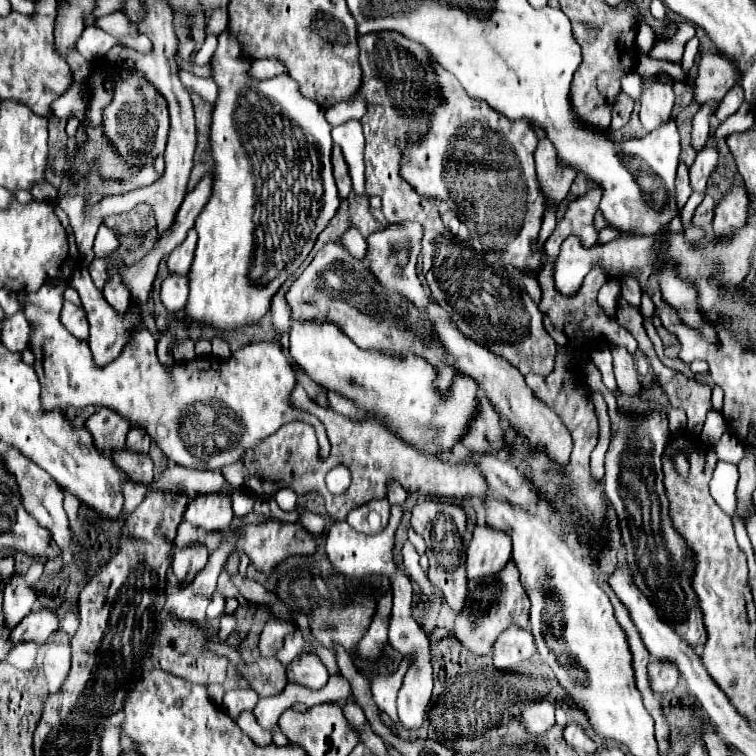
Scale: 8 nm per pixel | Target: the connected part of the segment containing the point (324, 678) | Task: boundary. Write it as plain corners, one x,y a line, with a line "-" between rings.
306,654
306,658
296,658
286,668
288,682
302,684
310,690
320,690
328,682
328,670
316,654

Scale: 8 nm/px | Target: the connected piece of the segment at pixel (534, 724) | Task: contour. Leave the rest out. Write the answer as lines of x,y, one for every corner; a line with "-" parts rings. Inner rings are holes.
534,702
522,714
522,722
528,726
530,734
544,734
554,724
554,704
552,702

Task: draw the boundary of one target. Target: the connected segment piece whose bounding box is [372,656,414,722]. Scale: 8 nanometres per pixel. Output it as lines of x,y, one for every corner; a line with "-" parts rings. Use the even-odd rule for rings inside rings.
406,656
397,669
396,674
376,676
372,680
372,696
374,696
374,702
394,722
398,722
398,716
396,716
396,696
398,696
398,690
402,686
404,675
413,660
414,656

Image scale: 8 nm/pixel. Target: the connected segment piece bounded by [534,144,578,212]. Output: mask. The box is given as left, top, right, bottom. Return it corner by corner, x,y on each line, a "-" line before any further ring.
552,144
550,148
536,148
534,158
536,158
538,184
546,198
546,212
548,212
552,206
558,206
566,198
570,184
574,182
578,172
572,166
560,166

